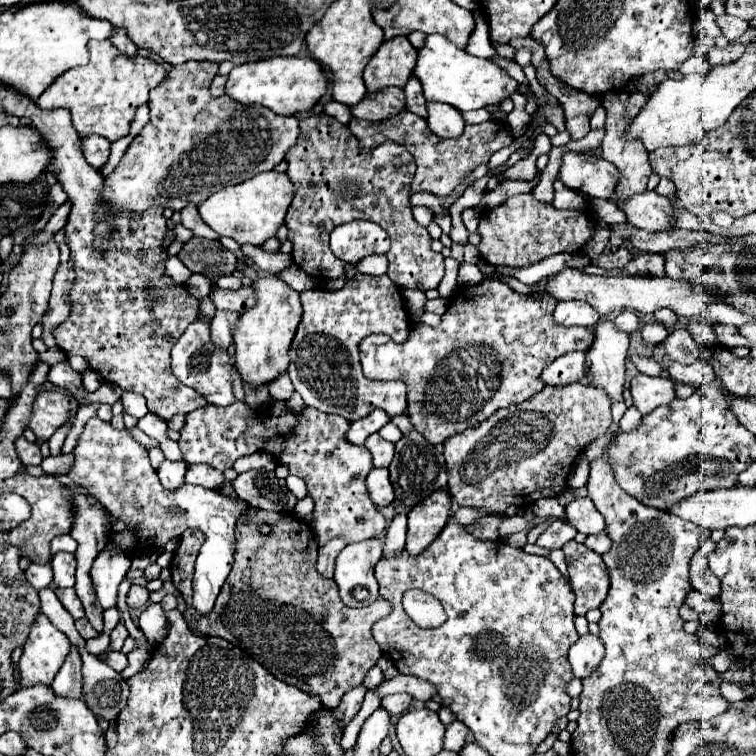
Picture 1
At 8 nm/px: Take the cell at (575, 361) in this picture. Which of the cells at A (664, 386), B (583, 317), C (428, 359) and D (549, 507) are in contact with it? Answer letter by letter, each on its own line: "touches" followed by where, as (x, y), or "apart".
A: apart
B: apart
C: touches (554, 361)
D: apart

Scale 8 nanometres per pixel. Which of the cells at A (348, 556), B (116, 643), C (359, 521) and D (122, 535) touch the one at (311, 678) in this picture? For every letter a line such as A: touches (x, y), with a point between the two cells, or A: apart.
A: touches (346, 604)
B: apart
C: touches (315, 536)
D: touches (227, 576)

